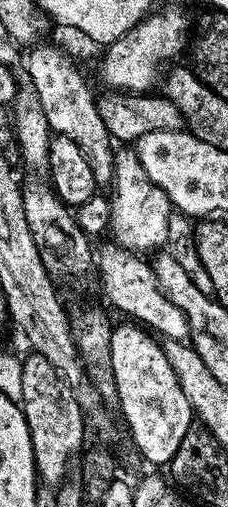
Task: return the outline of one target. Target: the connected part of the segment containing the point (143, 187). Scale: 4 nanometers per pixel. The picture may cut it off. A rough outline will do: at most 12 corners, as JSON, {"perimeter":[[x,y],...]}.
{"perimeter":[[135,148],[115,154],[110,233],[124,249],[159,250],[174,206]]}

